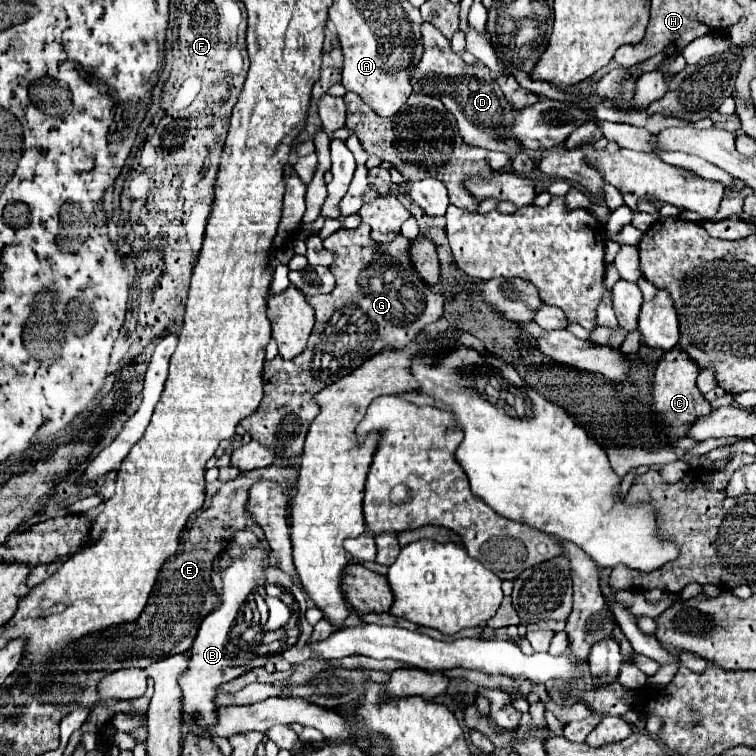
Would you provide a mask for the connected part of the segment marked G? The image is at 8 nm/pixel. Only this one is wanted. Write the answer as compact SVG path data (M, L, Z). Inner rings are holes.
M361 223L357 229L339 229L323 241L335 253L335 263L329 269L337 279L337 287L329 295L309 299L315 309L315 327L305 353L293 357L293 363L281 359L281 355L265 361L265 397L259 409L241 421L251 439L273 447L277 457L297 459L301 455L307 429L319 413L313 397L323 387L349 375L387 345L405 347L443 315L443 295L419 279L409 261L403 235L395 239L395 243L373 245L369 225Z

